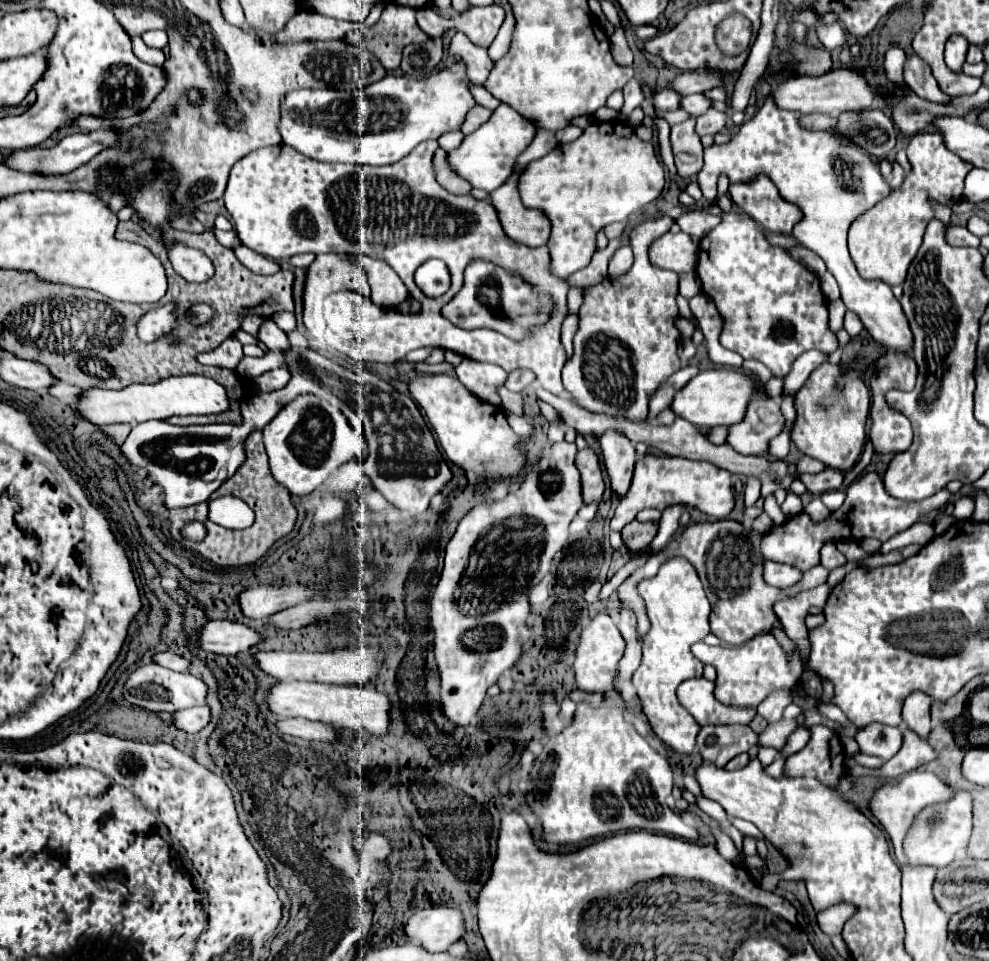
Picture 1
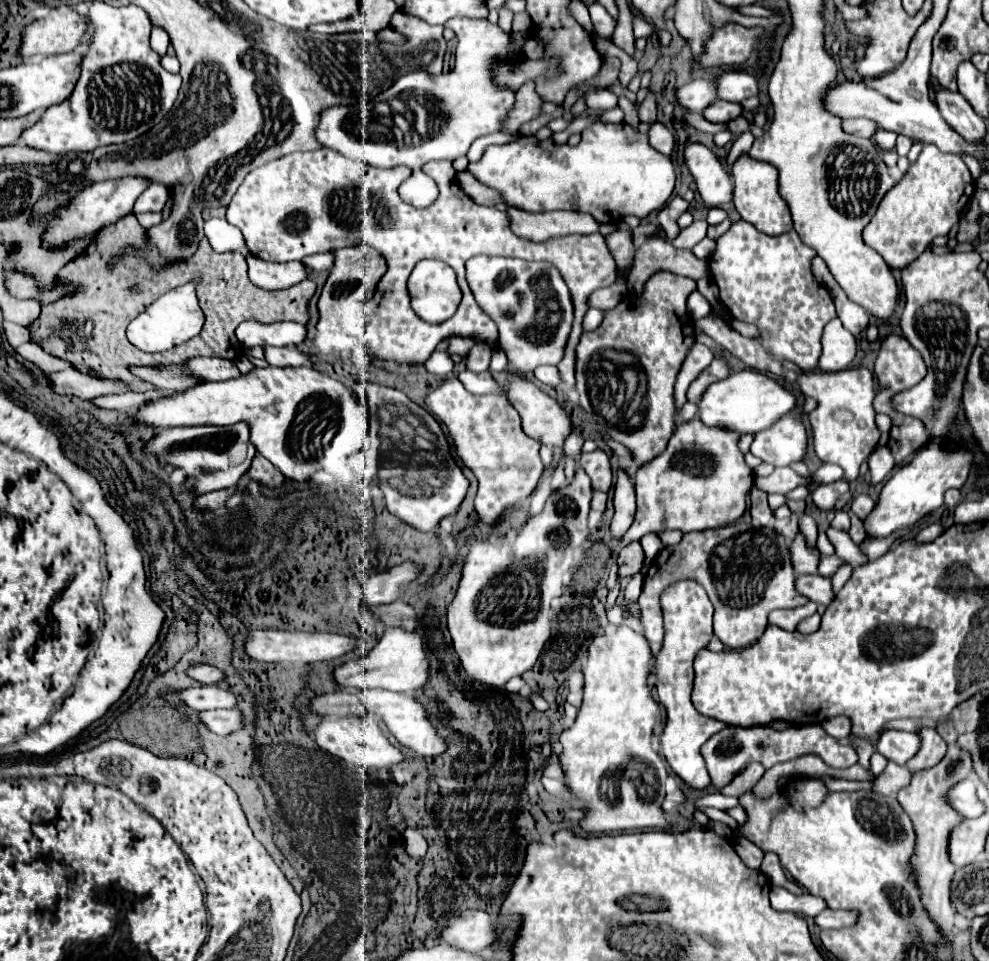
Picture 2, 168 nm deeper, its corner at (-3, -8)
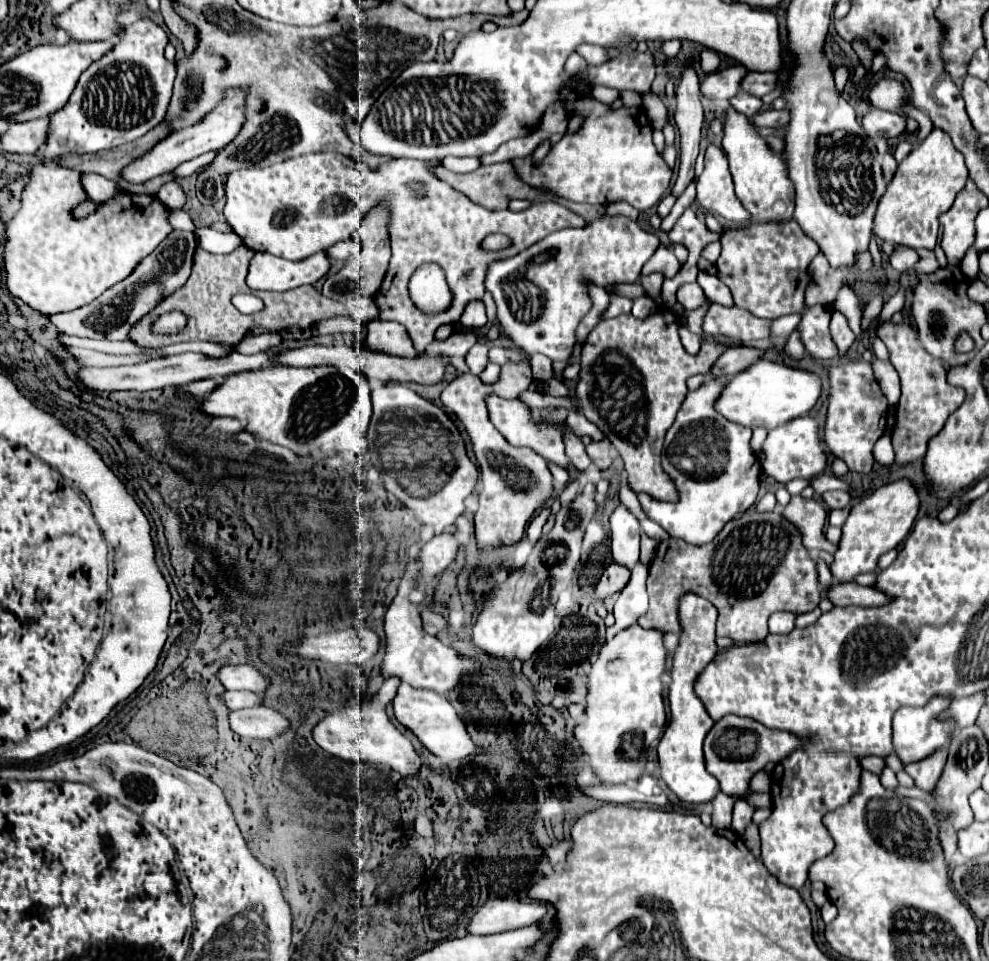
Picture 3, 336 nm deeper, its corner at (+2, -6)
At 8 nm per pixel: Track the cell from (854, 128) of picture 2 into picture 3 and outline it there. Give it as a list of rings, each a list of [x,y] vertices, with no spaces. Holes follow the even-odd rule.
[[[879,109],[869,111],[861,119],[861,125],[873,139],[879,139],[879,137],[893,139],[905,131],[905,119],[899,119],[899,115],[891,115],[889,111],[879,111]]]

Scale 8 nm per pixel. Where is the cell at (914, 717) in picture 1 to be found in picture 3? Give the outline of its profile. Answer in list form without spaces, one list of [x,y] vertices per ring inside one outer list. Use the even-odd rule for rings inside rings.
[[[939,747],[931,755],[927,755],[925,759],[903,765],[903,771],[913,777],[915,785],[919,789],[933,791],[933,787],[935,787],[935,783],[939,779],[939,771],[943,771],[945,759],[947,759],[947,749],[945,747]]]

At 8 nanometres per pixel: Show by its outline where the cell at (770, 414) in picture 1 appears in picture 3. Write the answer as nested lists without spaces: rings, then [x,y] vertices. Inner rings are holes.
[[[807,415],[791,419],[789,423],[771,429],[763,443],[763,455],[765,473],[779,483],[787,483],[791,479],[809,479],[819,475],[827,467],[827,457],[823,451],[823,443],[819,439],[817,423]]]

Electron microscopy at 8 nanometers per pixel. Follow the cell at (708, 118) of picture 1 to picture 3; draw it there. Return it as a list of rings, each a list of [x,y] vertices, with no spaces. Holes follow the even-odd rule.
[[[763,107],[761,111],[757,111],[751,117],[751,123],[755,127],[785,127],[789,121],[787,111],[775,111],[775,109],[767,109]]]

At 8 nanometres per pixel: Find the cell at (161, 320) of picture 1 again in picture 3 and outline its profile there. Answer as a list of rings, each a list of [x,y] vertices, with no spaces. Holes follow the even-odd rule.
[[[171,311],[161,315],[151,325],[151,331],[157,335],[175,335],[187,327],[187,315],[181,311]]]

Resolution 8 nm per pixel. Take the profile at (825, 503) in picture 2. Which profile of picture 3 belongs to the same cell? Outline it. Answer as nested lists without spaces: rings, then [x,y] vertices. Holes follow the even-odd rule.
[[[827,491],[821,495],[823,497],[823,503],[829,507],[829,509],[841,509],[841,507],[847,507],[849,501],[851,501],[851,495],[847,491]]]

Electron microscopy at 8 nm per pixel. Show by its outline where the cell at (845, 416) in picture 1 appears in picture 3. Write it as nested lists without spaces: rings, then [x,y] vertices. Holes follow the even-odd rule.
[[[865,361],[841,363],[829,367],[829,407],[825,417],[823,441],[831,455],[843,459],[851,473],[869,473],[873,467],[873,445],[885,433],[887,399],[873,377],[873,369]]]

